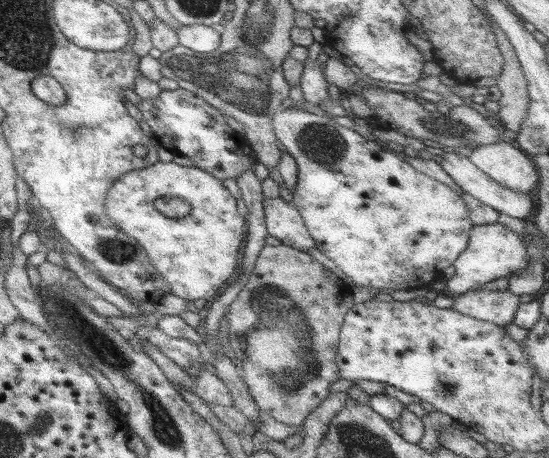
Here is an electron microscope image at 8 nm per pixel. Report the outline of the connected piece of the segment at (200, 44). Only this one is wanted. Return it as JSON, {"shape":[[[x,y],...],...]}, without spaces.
{"shape":[[[203,24],[179,26],[176,30],[179,46],[184,46],[193,52],[210,53],[220,45],[220,31]]]}

